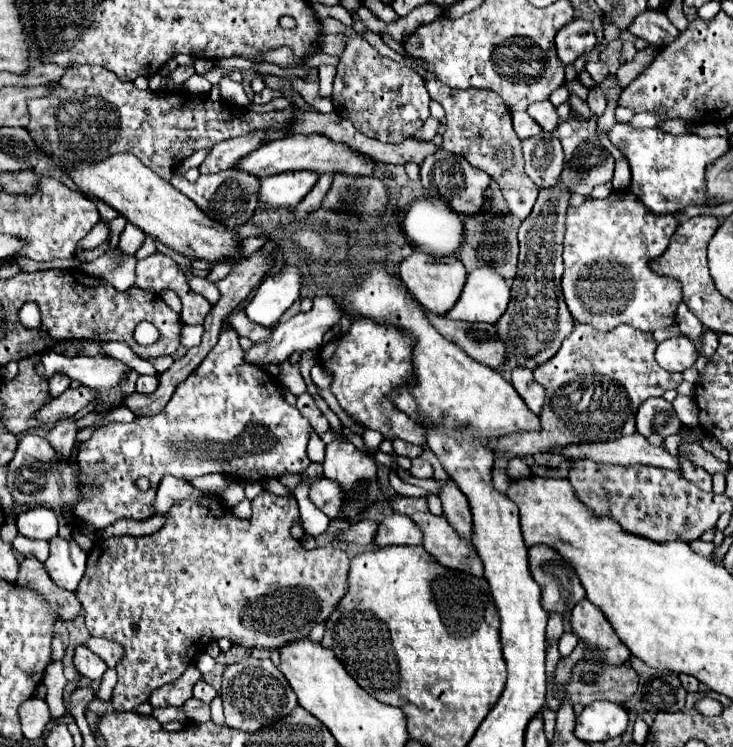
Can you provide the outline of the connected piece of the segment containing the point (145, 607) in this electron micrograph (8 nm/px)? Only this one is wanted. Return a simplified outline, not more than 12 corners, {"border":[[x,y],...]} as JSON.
{"border":[[194,489],[154,535],[102,539],[76,597],[124,647],[134,711],[212,641],[280,649],[350,559]]}

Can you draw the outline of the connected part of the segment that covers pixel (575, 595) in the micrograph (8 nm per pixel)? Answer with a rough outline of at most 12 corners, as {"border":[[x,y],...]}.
{"border":[[548,545],[528,551],[546,611],[568,613],[586,591]]}

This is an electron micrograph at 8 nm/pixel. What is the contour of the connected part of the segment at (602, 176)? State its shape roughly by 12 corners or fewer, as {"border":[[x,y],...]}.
{"border":[[568,119],[554,135],[566,165],[560,185],[590,195],[614,175],[596,121]]}

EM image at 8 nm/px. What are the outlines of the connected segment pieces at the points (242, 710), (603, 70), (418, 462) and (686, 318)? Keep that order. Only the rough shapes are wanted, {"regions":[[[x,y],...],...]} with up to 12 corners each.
{"regions":[[[270,659],[228,665],[228,727],[258,731],[286,717],[296,693]],[[602,61],[586,63],[586,71],[596,83],[608,77]],[[420,457],[412,461],[408,473],[418,479],[434,475],[432,465]],[[680,303],[676,325],[694,345],[702,345],[704,325]]]}

